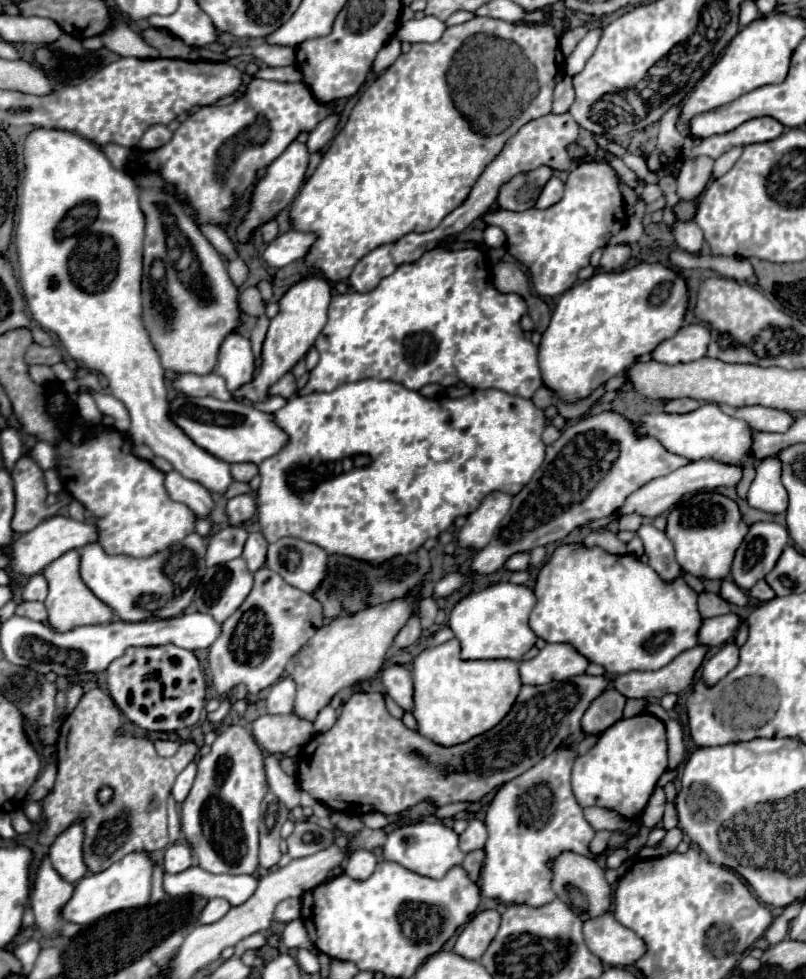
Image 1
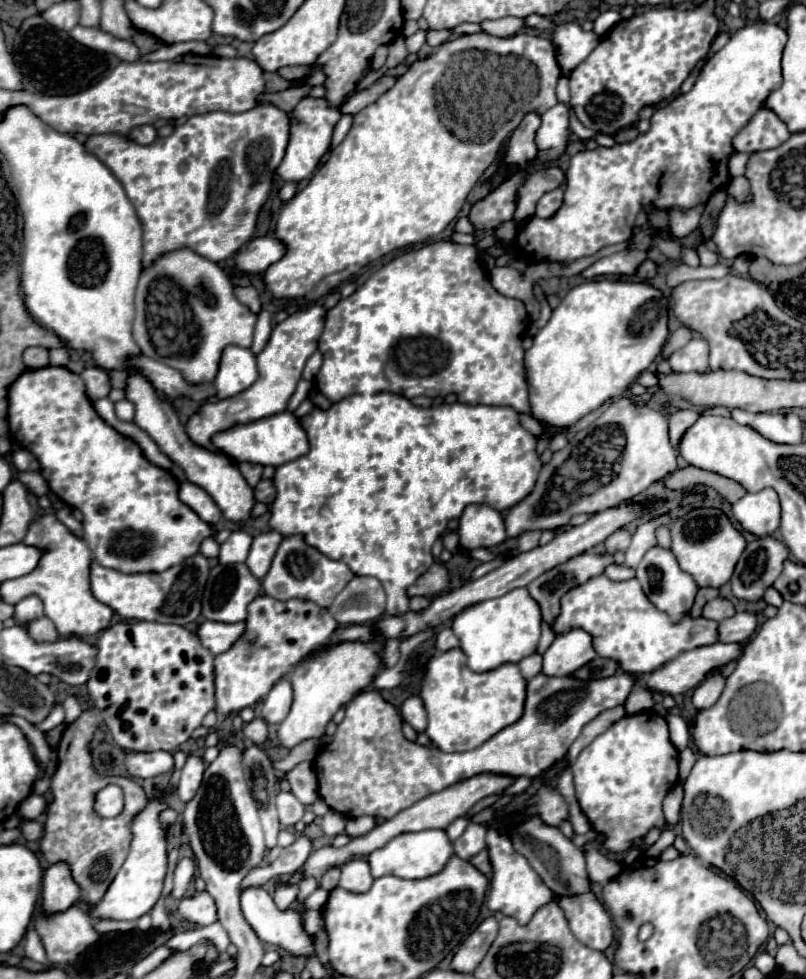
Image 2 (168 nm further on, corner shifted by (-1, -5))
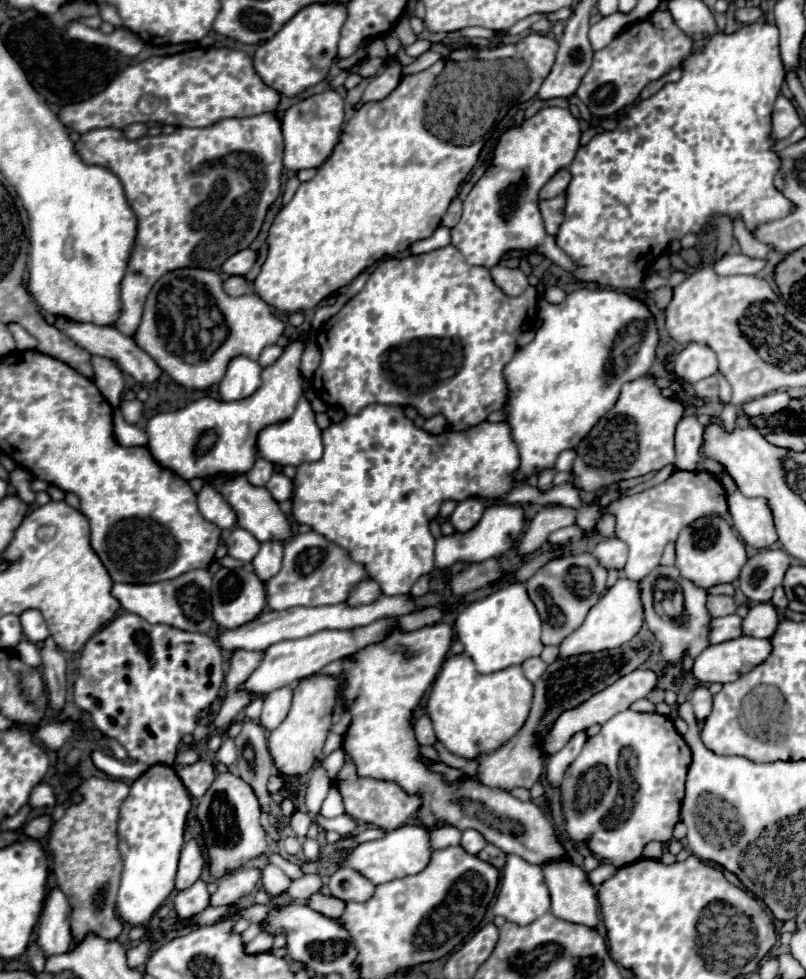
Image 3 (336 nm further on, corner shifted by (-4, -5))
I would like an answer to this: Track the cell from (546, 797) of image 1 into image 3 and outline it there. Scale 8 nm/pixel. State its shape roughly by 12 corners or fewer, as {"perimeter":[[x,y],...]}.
{"perimeter":[[508,855],[494,915],[528,925],[550,911],[542,867]]}

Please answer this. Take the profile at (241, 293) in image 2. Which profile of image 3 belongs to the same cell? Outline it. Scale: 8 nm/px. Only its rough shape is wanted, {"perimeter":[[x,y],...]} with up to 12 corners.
{"perimeter":[[234,275],[224,281],[224,291],[232,297],[246,295],[250,283]]}

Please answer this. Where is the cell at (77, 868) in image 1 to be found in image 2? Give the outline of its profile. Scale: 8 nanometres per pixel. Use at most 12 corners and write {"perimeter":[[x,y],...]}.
{"perimeter":[[65,863],[43,875],[41,909],[47,917],[79,899]]}

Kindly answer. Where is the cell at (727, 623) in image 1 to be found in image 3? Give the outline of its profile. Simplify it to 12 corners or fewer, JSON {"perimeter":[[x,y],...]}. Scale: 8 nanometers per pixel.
{"perimeter":[[770,603],[750,607],[742,635],[768,639],[778,625]]}

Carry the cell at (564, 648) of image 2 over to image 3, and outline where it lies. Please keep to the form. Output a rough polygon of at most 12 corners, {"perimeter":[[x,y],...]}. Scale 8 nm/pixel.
{"perimeter":[[620,577],[560,657],[628,643],[644,623],[636,581]]}

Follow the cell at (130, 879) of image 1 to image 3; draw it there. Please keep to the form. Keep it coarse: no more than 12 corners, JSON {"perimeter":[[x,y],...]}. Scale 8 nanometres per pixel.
{"perimeter":[[152,765],[120,807],[118,915],[174,891],[190,793]]}

